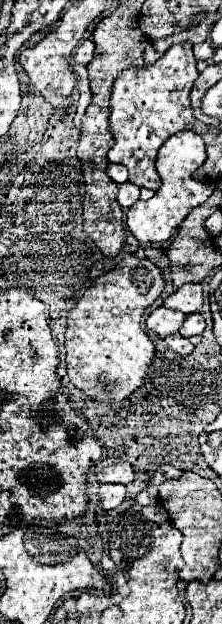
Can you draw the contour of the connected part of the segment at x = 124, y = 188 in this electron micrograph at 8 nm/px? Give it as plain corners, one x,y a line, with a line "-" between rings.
125,182
119,186
119,194
117,194
117,202
121,204
121,208
129,208
139,200
139,188
133,182

